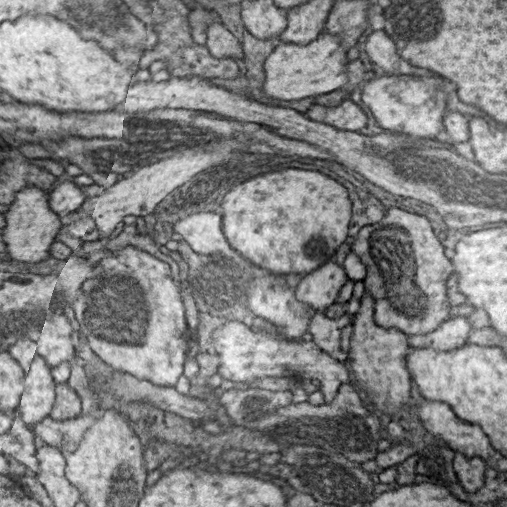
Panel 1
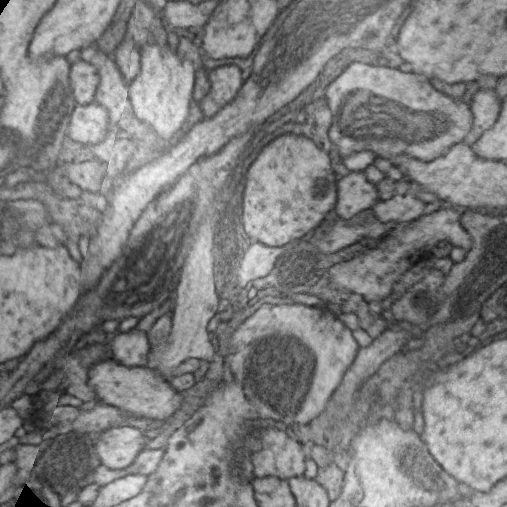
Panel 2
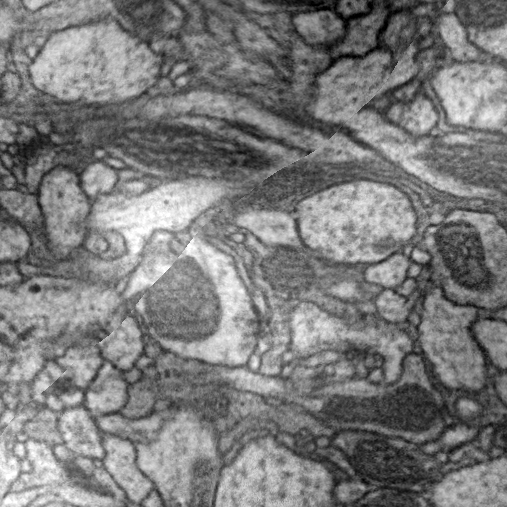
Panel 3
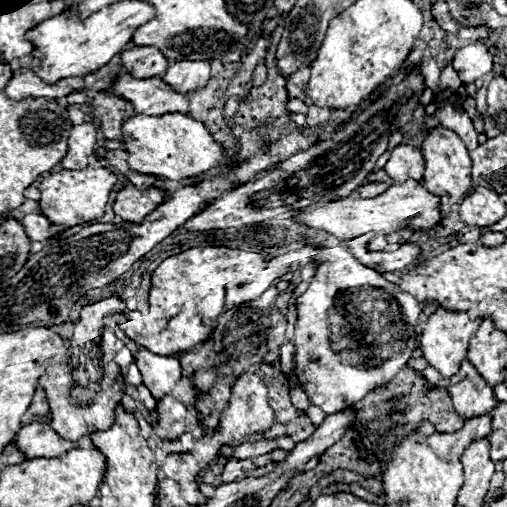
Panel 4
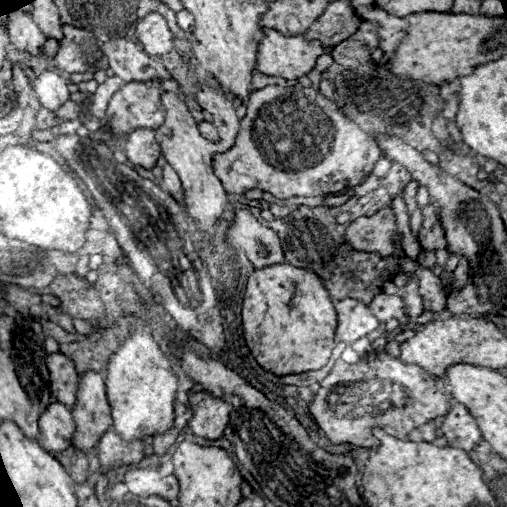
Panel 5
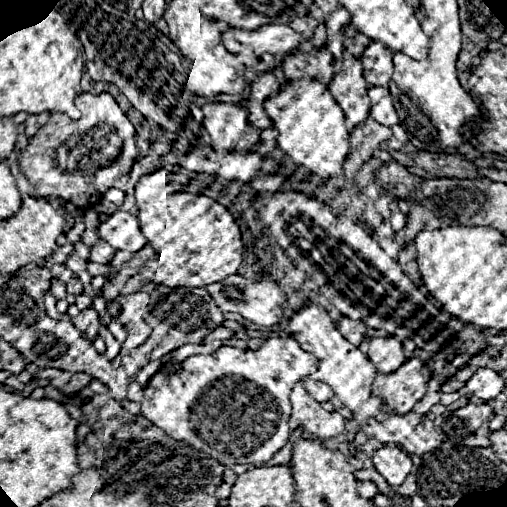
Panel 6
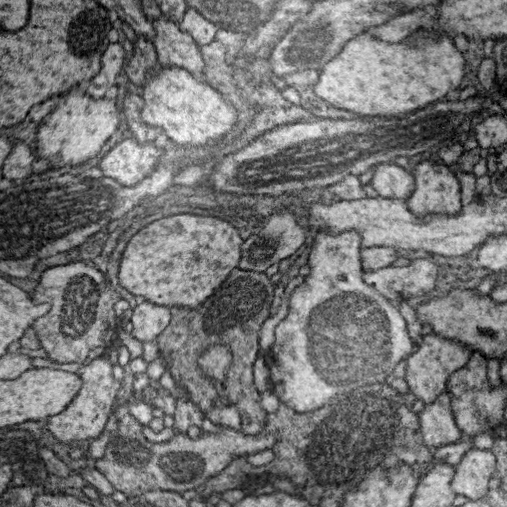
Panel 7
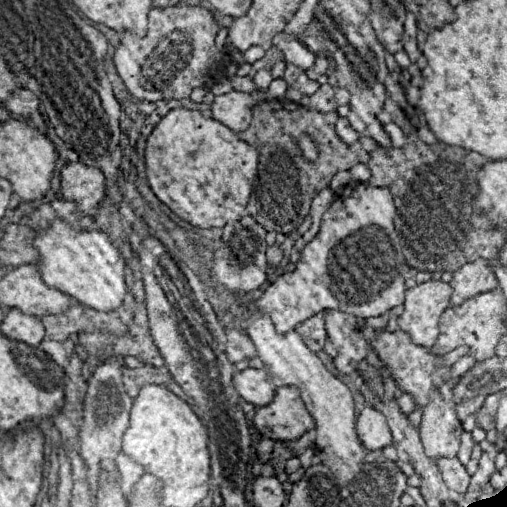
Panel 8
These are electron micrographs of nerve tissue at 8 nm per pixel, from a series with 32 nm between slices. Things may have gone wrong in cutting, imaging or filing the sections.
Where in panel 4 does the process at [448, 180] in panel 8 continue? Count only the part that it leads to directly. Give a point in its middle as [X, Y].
[389, 414]

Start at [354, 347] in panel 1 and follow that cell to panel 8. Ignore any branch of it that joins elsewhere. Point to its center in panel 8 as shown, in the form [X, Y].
[276, 0]

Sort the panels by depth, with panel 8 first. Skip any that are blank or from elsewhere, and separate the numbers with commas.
8, 7, 6, 5, 4, 3, 2, 1

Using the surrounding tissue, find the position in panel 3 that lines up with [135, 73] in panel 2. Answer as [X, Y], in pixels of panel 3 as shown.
[359, 53]

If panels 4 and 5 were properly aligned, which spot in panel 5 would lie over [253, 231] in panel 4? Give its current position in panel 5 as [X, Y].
[224, 291]

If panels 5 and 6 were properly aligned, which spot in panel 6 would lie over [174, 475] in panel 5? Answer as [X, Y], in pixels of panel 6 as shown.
[232, 52]

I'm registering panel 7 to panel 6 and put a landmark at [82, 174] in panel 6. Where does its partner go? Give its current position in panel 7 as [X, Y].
[92, 322]

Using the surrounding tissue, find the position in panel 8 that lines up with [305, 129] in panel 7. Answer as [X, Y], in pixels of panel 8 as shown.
[168, 350]

